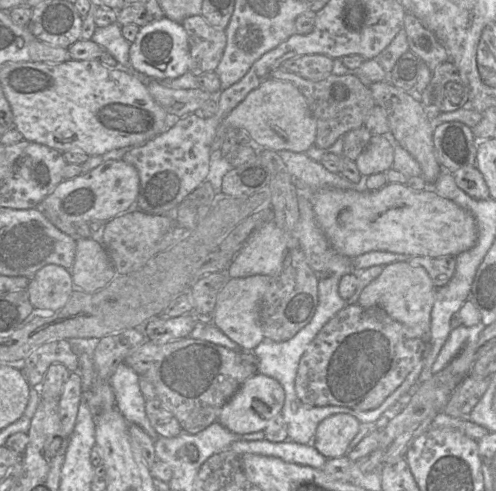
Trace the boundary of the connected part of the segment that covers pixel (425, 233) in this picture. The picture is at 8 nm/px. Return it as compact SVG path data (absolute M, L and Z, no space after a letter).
M387 183L369 191L322 188L312 192L311 202L316 221L330 245L337 253L348 258L372 251L430 258L456 257L471 249L478 238L477 224L469 211L435 192L414 190L404 184Z

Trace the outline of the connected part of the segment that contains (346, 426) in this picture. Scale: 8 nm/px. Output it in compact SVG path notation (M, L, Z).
M351 415L329 416L318 425L312 445L327 459L346 456L359 426L360 422Z

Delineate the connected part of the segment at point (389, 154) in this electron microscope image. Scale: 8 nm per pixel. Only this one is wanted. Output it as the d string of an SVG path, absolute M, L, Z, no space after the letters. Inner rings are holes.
M375 135L355 163L362 176L370 176L390 170L393 161L393 146L383 135Z

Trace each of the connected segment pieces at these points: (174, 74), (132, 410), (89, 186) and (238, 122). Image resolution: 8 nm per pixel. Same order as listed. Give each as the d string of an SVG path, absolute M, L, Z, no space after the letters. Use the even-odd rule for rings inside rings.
M166 17L140 27L136 39L131 43L129 58L131 66L138 72L158 80L176 79L189 71L190 48L188 36L182 24Z
M125 363L118 365L110 380L117 409L127 422L140 426L153 441L160 436L152 427L145 411L146 399L139 386L139 375Z
M122 159L108 160L87 173L63 180L37 208L54 211L62 220L71 223L100 221L106 224L118 216L133 212L139 192L138 170Z
M270 77L251 91L222 124L246 130L255 142L274 151L305 153L314 146L316 139L316 122L304 95L293 83Z

